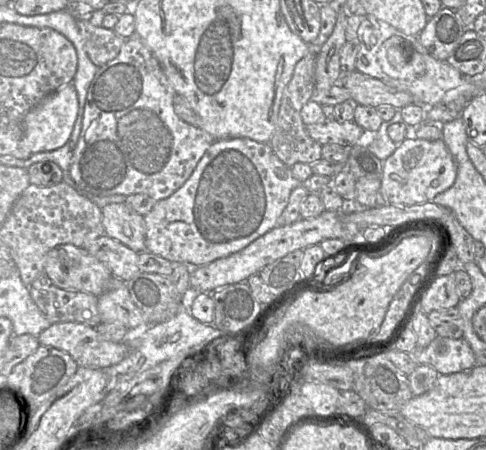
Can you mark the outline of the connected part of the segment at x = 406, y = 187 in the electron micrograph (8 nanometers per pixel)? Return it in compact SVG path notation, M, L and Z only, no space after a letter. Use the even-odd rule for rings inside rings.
M410 135L383 162L381 194L387 204L394 206L433 202L437 195L454 184L456 176L456 163L443 139L429 141Z

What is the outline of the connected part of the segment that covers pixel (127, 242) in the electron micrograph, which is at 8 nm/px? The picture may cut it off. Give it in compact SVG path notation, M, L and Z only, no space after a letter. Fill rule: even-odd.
M111 203L101 209L105 235L140 253L146 250L145 223L142 215L123 203Z

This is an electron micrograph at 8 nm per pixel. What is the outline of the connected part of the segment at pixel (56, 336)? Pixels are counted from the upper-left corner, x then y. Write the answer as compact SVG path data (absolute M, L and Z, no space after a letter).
M80 323L51 324L37 338L41 346L51 346L70 354L80 367L108 368L129 354L124 342L103 340L95 328Z

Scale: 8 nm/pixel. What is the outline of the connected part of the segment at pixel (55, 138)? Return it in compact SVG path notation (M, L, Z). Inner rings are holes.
M72 83L66 84L35 105L23 121L22 144L32 154L53 151L69 139L78 112L78 96Z

